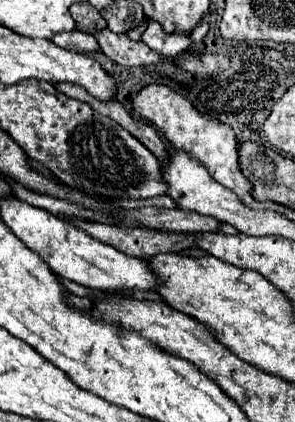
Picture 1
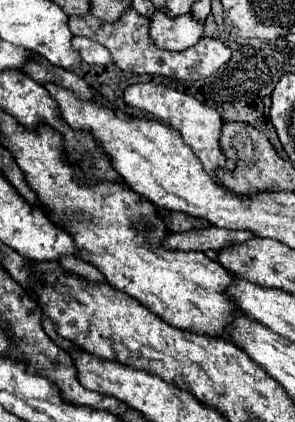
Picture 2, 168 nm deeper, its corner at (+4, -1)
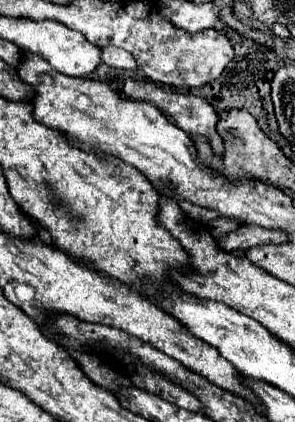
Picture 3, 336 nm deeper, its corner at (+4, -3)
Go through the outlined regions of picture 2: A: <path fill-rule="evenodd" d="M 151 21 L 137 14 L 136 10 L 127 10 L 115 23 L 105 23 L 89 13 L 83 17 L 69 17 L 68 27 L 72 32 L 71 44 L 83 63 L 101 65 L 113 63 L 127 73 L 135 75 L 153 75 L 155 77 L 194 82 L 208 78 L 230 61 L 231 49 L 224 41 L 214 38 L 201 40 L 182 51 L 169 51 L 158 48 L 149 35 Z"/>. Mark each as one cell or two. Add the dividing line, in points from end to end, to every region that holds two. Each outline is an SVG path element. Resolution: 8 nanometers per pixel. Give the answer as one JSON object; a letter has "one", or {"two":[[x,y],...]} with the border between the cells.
{"A":{"two":[[73,35],[89,37],[100,43],[109,52],[112,62]]}}

